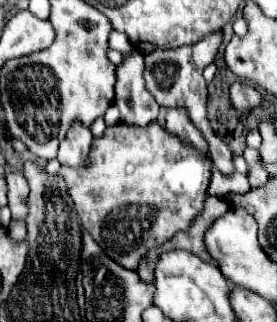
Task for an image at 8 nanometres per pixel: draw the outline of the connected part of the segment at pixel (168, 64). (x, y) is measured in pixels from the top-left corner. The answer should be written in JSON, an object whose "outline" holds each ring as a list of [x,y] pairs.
{"outline":[[[214,32],[206,38],[202,38],[196,44],[190,44],[186,48],[174,48],[174,50],[156,50],[146,54],[146,88],[152,92],[152,96],[156,98],[156,102],[164,108],[184,108],[188,112],[188,118],[192,120],[192,124],[196,124],[196,128],[200,128],[202,136],[206,138],[208,146],[210,146],[210,154],[214,164],[220,168],[220,172],[224,174],[232,174],[234,166],[232,166],[232,150],[226,146],[226,142],[214,134],[208,116],[206,116],[206,102],[208,102],[208,90],[206,90],[206,80],[202,76],[204,68],[208,64],[214,62],[216,52],[222,44],[222,32]]]}

